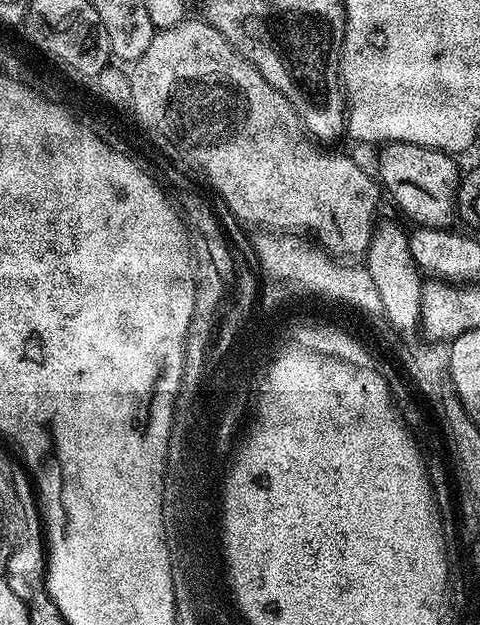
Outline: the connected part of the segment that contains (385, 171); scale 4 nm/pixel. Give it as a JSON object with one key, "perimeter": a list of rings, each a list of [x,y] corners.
{"perimeter":[[[393,141],[382,146],[379,153],[378,180],[382,188],[391,192],[391,197],[412,217],[423,225],[443,225],[450,219],[451,213],[457,209],[457,194],[461,180],[461,169],[455,166],[456,158],[449,153],[442,153],[440,149],[421,147],[404,141]]]}

